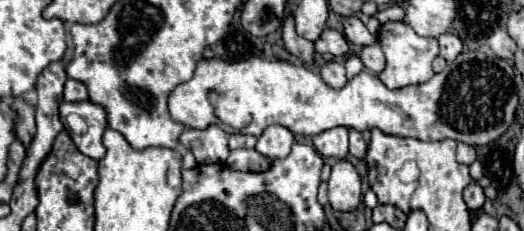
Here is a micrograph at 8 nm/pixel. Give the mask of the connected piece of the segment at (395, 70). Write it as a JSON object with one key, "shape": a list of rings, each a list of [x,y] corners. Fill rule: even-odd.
{"shape":[[[388,21],[380,25],[378,29],[378,43],[386,55],[386,69],[378,75],[384,85],[418,85],[428,81],[434,71],[432,71],[432,61],[438,55],[438,41],[432,37],[420,37],[414,33],[414,29],[402,21]]]}

